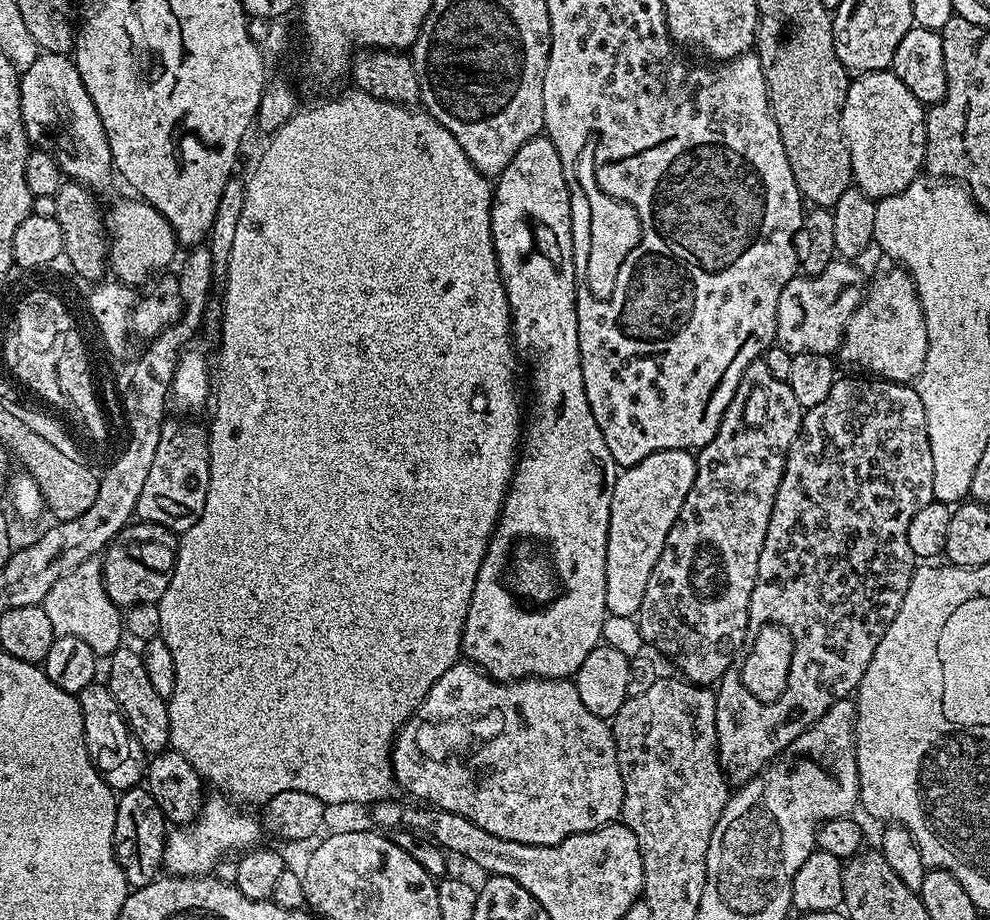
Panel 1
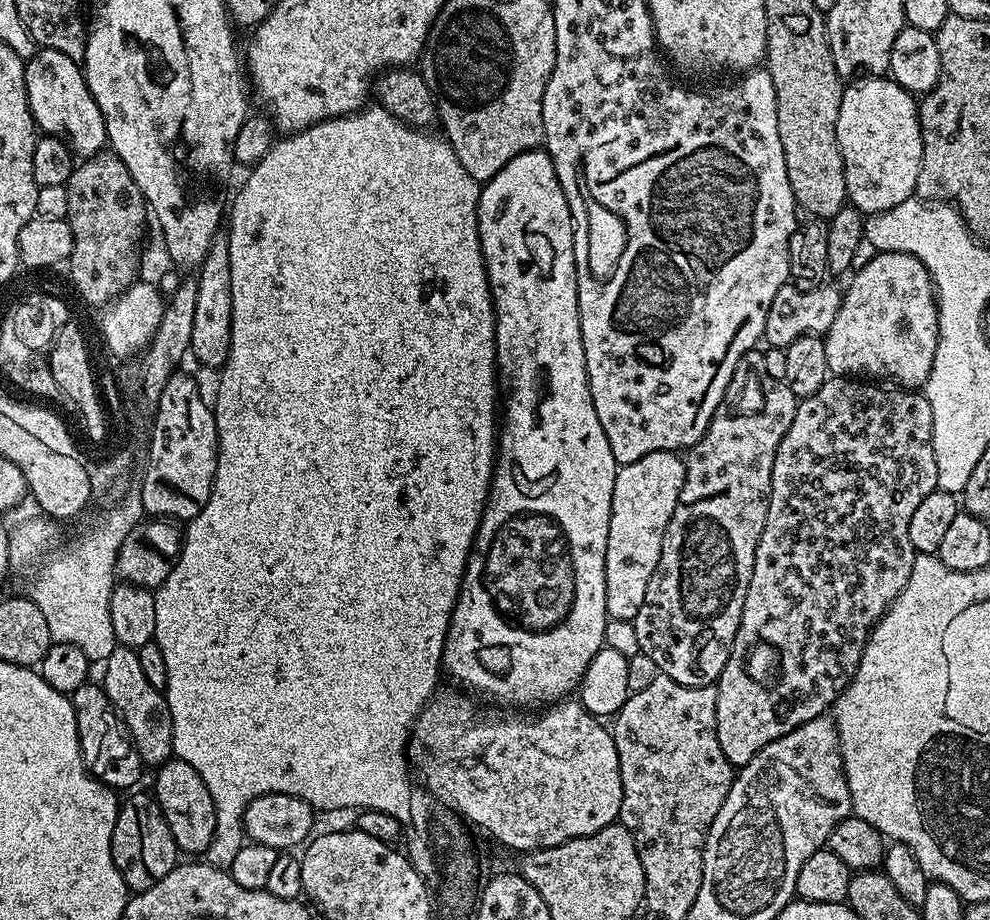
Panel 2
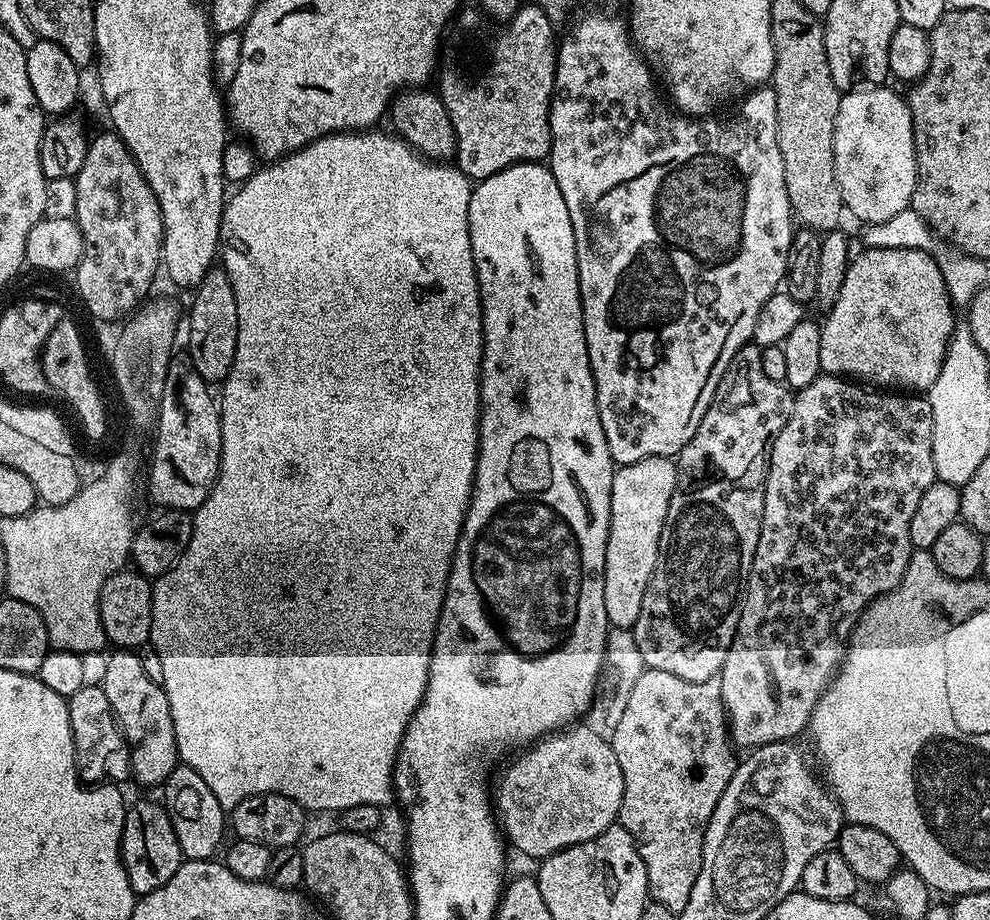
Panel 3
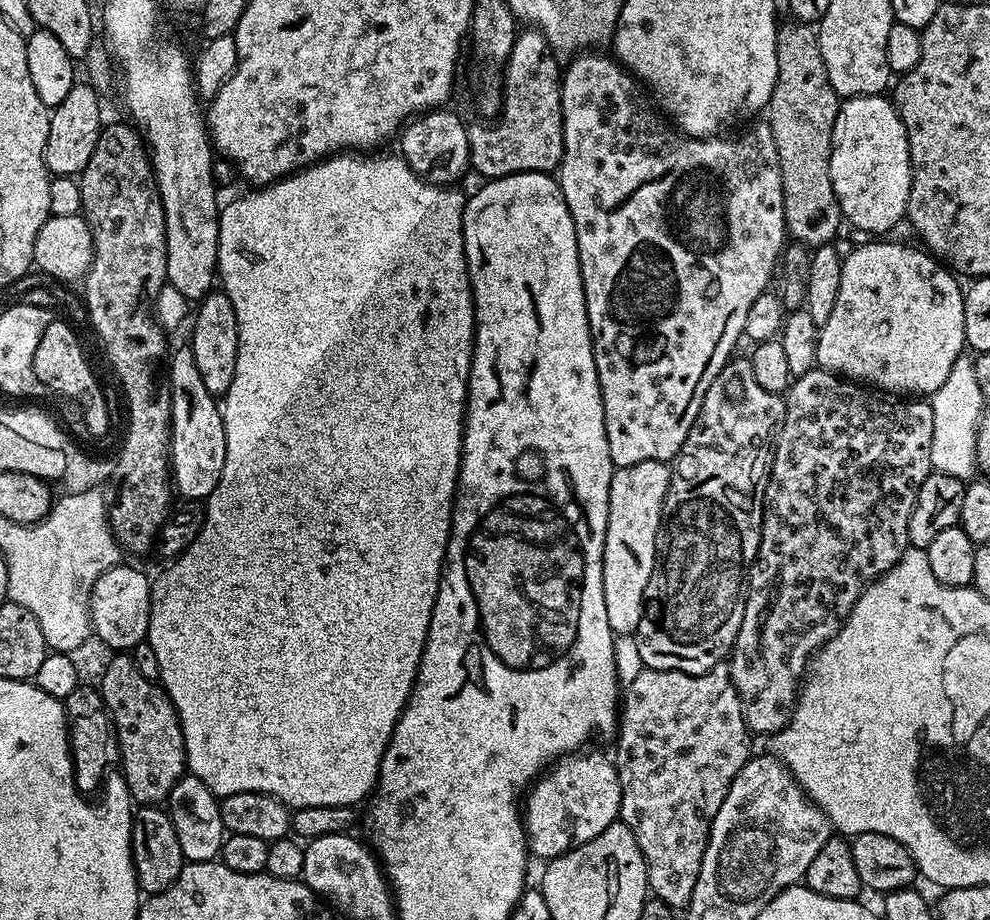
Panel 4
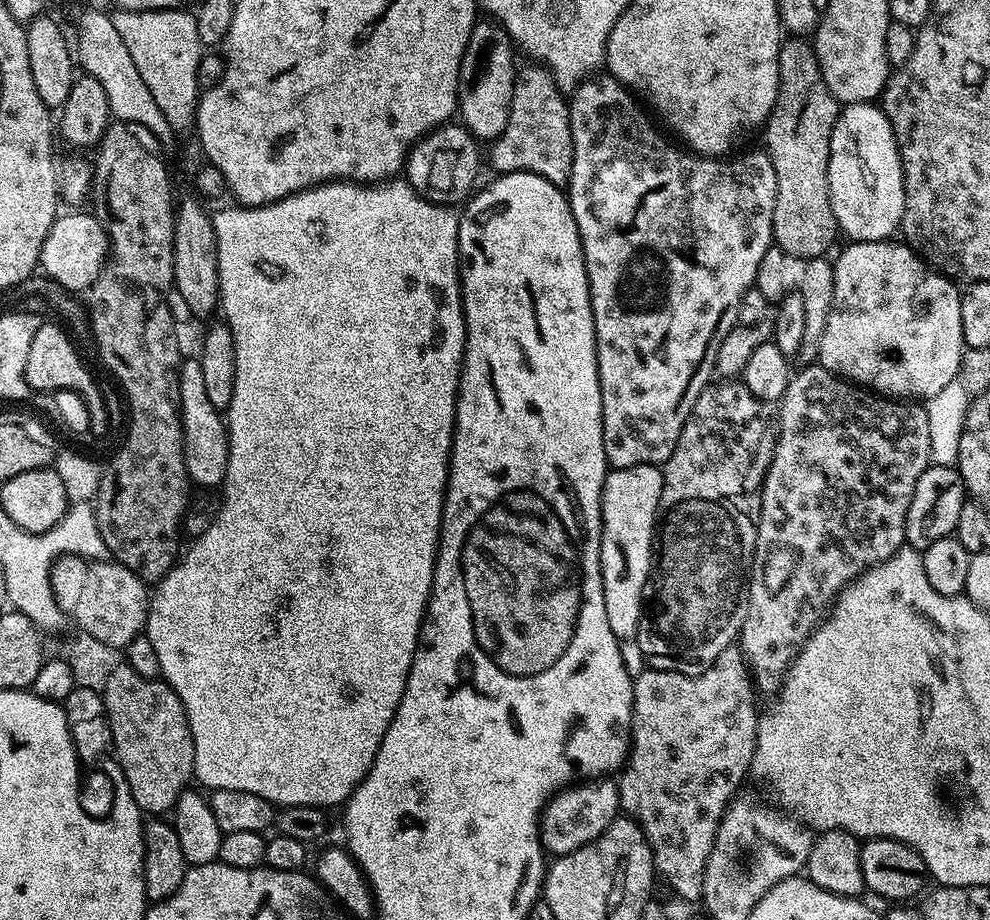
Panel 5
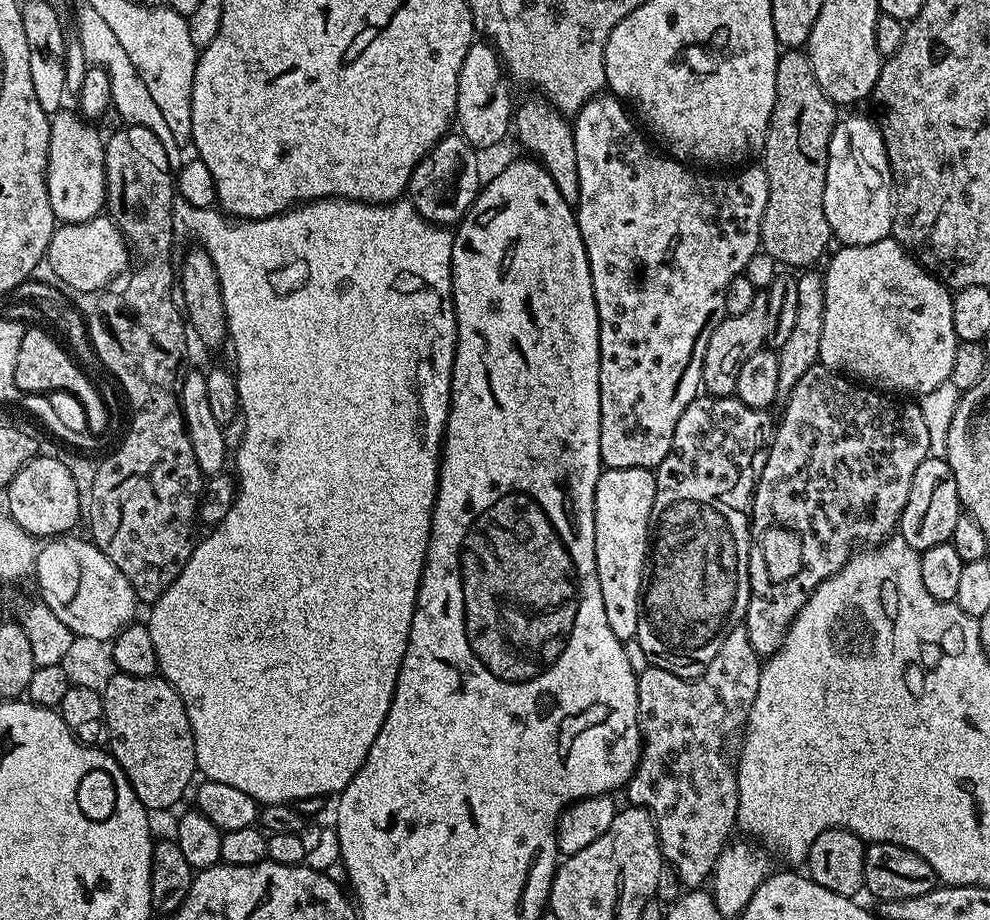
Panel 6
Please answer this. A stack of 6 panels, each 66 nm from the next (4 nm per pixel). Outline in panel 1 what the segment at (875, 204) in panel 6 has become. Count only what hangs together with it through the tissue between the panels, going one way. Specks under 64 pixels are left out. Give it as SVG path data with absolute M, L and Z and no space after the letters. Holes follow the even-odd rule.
M891 70L867 72L865 76L856 76L849 83L846 102L840 111L840 125L844 140L850 150L850 166L855 187L862 190L872 200L890 198L910 182L921 175L924 168L924 151L926 150L926 108Z

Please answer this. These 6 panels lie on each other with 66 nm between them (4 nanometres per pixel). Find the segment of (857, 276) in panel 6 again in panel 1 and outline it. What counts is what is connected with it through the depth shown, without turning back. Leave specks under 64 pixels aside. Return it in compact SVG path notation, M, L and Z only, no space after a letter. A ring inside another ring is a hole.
M899 266L893 269L893 272L882 273L873 284L871 281L867 285L863 302L848 319L838 356L848 364L857 364L864 371L861 373L911 385L924 373L928 331L916 293L916 283L905 269Z

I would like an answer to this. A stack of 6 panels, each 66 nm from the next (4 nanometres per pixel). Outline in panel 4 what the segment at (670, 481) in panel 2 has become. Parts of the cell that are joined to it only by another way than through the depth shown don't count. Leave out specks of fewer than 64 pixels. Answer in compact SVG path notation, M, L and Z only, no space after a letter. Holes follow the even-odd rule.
M662 460L638 462L612 473L604 539L604 597L613 637L633 635L644 613L644 591L656 568L656 535L671 477L671 467Z

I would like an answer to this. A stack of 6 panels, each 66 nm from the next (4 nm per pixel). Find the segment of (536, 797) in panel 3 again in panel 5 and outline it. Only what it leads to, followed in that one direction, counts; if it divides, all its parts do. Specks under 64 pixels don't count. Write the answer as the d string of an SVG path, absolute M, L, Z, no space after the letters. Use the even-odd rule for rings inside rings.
M592 778L564 788L549 800L540 817L540 842L545 853L565 856L597 840L620 811L620 790L615 779Z

